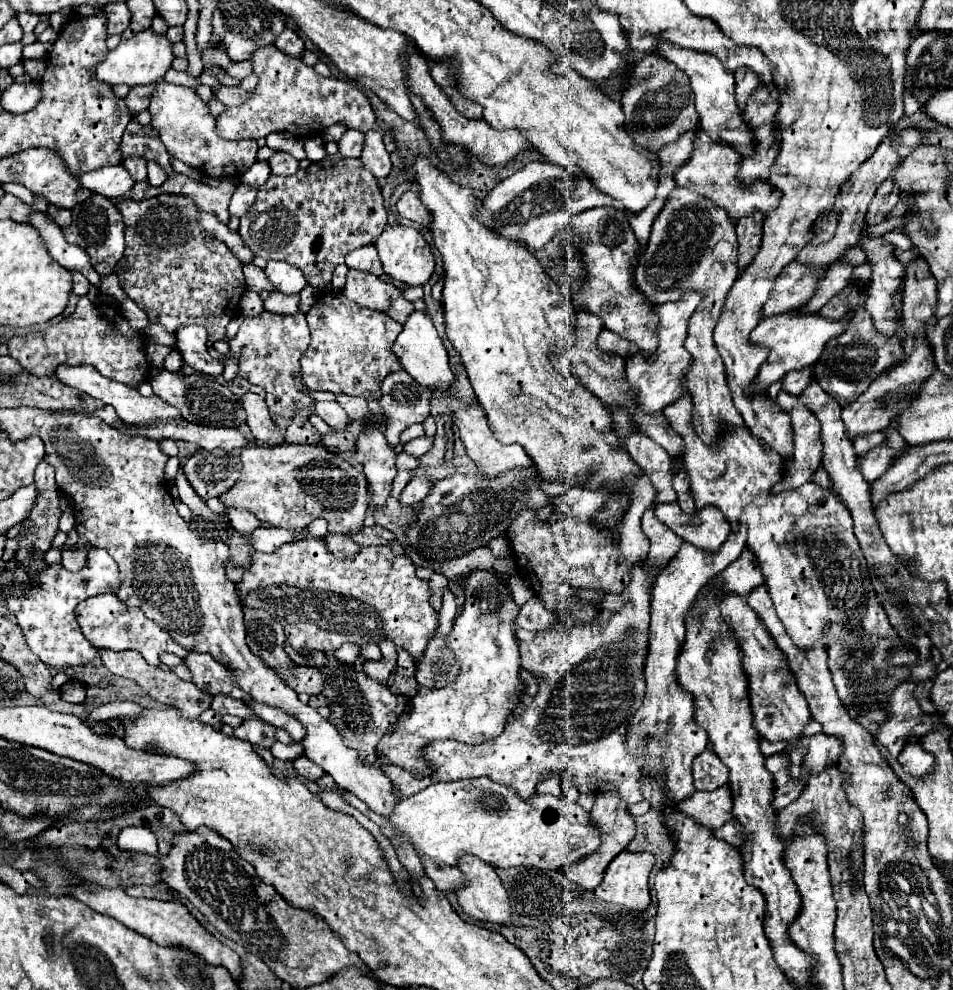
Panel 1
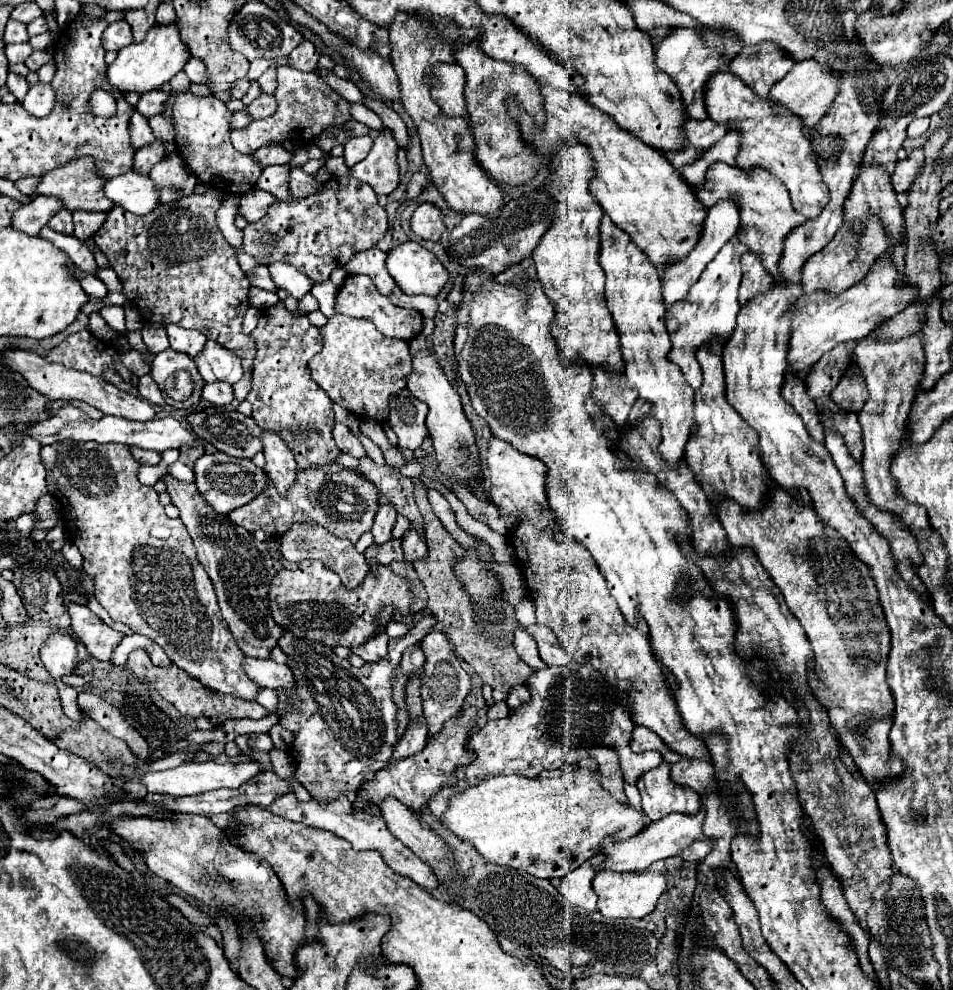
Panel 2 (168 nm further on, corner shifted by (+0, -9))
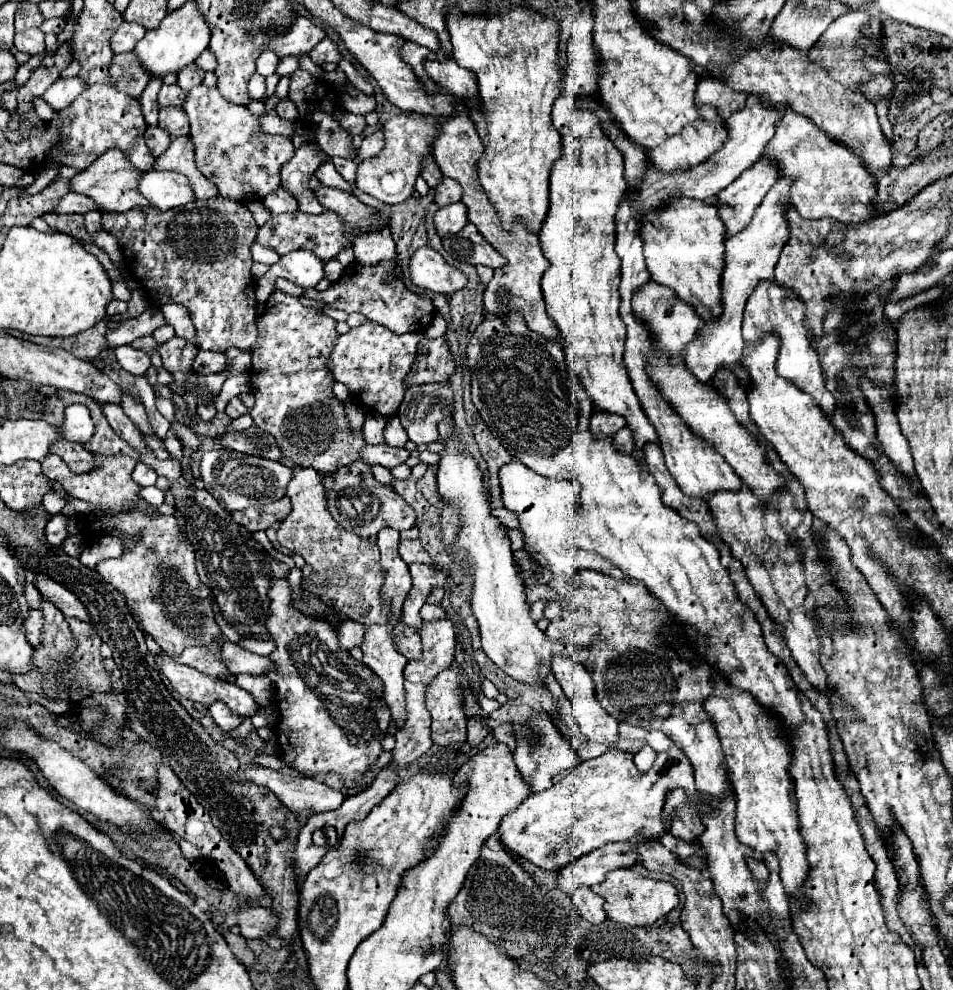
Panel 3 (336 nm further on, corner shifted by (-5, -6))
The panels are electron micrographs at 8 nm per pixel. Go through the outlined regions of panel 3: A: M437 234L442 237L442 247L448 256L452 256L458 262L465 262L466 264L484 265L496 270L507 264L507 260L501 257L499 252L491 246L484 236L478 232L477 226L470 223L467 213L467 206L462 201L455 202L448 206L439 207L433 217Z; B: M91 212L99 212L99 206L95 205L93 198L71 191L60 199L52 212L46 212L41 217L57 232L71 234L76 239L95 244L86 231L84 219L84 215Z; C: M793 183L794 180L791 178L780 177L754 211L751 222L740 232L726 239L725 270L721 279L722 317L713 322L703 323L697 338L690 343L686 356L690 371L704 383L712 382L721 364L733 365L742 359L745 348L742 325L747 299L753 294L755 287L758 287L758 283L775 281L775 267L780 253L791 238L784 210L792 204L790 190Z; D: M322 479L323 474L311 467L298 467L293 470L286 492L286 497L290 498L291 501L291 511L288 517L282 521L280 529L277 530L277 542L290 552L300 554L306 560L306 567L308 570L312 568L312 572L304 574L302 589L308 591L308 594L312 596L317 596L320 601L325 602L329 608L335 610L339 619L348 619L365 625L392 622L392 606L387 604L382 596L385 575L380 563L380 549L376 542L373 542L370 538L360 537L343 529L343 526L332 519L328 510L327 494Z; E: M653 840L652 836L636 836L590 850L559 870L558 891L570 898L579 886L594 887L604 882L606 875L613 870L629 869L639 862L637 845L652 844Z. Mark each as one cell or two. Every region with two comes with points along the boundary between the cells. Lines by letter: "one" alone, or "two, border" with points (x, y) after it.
A: two, border (469, 223), (455, 233), (442, 238)
B: two, border (52, 212), (81, 213), (83, 215)
C: one
D: one
E: one

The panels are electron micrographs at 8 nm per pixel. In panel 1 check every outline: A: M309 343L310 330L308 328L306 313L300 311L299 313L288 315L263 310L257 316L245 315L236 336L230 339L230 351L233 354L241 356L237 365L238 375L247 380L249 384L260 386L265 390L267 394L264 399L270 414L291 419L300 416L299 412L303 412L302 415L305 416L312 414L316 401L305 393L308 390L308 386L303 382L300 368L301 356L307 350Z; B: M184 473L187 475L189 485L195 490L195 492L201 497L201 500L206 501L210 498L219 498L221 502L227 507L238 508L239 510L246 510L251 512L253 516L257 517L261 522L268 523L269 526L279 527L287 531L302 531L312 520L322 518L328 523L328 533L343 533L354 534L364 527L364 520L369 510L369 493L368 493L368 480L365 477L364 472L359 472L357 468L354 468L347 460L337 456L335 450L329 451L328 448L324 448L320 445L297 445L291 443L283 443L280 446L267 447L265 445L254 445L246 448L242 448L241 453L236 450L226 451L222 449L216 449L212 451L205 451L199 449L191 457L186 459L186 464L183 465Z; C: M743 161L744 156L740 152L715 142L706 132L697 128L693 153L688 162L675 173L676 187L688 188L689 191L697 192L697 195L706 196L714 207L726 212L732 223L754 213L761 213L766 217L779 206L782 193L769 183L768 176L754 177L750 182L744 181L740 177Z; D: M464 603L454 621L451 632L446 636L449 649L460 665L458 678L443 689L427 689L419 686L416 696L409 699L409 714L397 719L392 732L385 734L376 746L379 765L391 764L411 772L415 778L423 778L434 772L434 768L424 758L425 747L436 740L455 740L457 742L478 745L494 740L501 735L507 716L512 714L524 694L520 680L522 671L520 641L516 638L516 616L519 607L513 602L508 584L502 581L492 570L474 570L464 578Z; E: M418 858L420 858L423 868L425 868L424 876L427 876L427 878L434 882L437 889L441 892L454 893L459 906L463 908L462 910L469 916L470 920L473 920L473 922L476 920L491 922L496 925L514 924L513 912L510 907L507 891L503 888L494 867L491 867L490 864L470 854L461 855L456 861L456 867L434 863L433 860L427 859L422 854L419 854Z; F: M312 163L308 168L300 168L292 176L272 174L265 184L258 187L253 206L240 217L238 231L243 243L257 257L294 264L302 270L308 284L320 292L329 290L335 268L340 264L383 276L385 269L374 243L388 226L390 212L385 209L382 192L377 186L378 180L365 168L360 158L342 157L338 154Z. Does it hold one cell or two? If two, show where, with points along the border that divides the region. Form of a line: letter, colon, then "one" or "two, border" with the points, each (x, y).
A: one
B: two, border (240, 453), (241, 468), (239, 478), (217, 497)
C: one
D: one
E: two, border (456, 866), (464, 876), (465, 882), (457, 887), (454, 892)
F: two, border (373, 243), (367, 243), (351, 250), (344, 257), (344, 263)

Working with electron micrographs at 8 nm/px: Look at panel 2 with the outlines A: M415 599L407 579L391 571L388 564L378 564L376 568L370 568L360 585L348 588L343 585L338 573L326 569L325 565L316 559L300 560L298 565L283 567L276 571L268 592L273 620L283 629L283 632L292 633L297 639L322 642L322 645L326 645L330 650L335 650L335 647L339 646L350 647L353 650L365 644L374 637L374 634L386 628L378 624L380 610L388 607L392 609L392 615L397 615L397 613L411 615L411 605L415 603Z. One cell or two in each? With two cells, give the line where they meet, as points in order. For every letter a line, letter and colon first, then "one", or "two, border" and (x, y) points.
A: one

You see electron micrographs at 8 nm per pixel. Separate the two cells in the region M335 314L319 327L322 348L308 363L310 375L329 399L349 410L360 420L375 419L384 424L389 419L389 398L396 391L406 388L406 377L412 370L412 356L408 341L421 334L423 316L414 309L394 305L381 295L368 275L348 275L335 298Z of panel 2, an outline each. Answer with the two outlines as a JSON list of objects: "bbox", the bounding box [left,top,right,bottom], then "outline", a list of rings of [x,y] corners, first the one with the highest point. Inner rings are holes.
[{"bbox":[334,275,424,342],"outline":[[[348,275],[345,283],[338,289],[334,309],[337,313],[348,317],[369,319],[385,337],[408,342],[421,334],[424,318],[421,313],[394,305],[389,298],[379,293],[377,286],[368,275]]]},{"bbox":[308,312,412,424],"outline":[[[335,312],[318,328],[322,337],[322,348],[308,363],[310,375],[329,399],[349,410],[360,420],[375,419],[384,424],[389,419],[389,398],[396,391],[406,388],[406,377],[412,370],[409,343],[405,340],[385,337],[369,319],[348,317]]]}]

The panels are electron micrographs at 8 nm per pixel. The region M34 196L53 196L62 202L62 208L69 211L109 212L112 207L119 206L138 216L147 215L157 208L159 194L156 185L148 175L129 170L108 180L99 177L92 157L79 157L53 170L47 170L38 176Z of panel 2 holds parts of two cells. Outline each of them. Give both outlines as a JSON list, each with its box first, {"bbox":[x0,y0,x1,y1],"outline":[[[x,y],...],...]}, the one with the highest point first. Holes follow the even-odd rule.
[{"bbox":[34,157,114,212],"outline":[[[79,157],[53,170],[47,170],[38,176],[34,196],[53,196],[62,202],[62,208],[69,211],[109,212],[114,207],[113,201],[105,197],[103,187],[105,180],[99,177],[92,157]]]},{"bbox":[103,170,160,216],"outline":[[[134,170],[105,180],[103,193],[113,201],[114,206],[138,216],[147,215],[160,204],[156,185],[149,180],[148,175]]]}]

